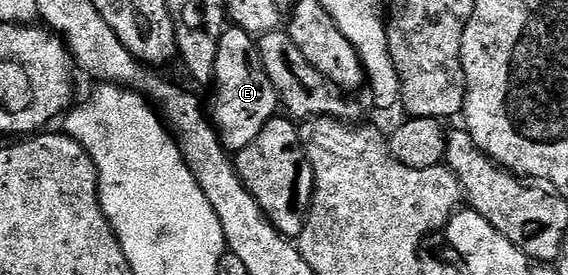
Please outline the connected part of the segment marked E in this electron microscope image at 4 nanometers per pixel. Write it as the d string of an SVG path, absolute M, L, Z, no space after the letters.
M236 25L227 27L219 42L212 81L213 87L216 86L216 107L213 110L211 107L210 117L220 133L222 144L230 152L246 148L246 144L266 128L268 121L277 117L280 106L274 84L270 83L262 68L256 43L253 35Z

